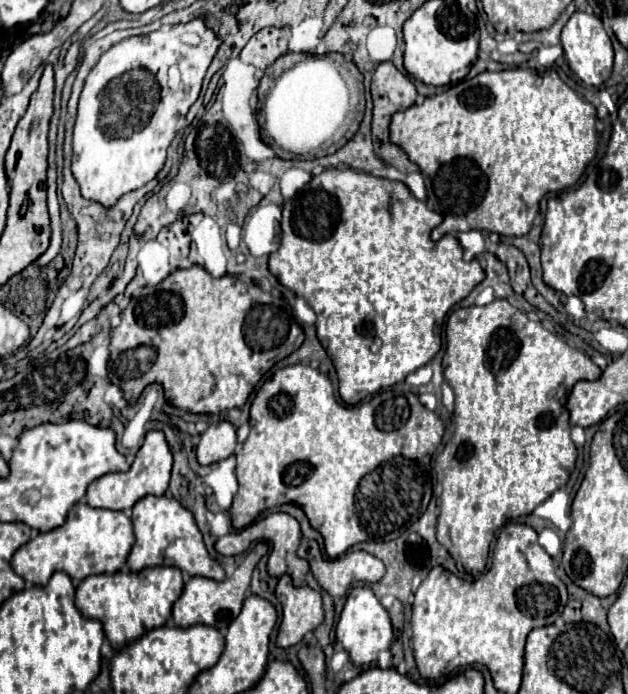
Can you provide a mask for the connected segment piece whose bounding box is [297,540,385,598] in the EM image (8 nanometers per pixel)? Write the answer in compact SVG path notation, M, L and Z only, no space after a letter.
M303 540L301 546L299 546L299 550L297 550L297 554L309 562L315 580L333 598L345 596L347 590L351 588L353 580L355 582L379 582L383 578L383 574L385 574L385 564L377 556L373 556L369 552L363 552L363 550L361 552L349 552L349 554L343 554L339 558L327 558L327 556L321 554L319 544L315 540Z

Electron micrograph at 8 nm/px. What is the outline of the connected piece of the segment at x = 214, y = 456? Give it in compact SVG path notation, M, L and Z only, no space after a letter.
M227 420L209 424L209 428L201 434L197 444L197 460L199 464L213 464L229 458L237 446L235 426Z

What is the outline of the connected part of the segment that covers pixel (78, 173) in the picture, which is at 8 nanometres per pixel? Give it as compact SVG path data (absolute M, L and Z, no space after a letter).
M195 18L187 24L165 26L145 36L133 36L113 44L91 70L85 80L79 114L73 130L73 160L71 170L81 186L81 196L95 200L105 208L113 206L123 194L137 190L151 182L163 168L167 148L173 142L177 130L183 126L185 116L201 92L203 76L219 48L221 40Z

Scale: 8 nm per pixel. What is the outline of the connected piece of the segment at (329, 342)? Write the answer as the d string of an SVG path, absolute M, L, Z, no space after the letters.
M329 168L323 174L313 176L313 180L293 200L284 202L280 222L281 246L277 252L273 252L269 256L269 270L283 286L291 288L297 296L305 298L307 304L317 314L317 322L315 322L317 336L319 336L323 348L327 350L327 354L331 356L331 360L335 364L335 370L339 376L339 394L347 404L359 404L369 394L403 382L407 378L407 374L425 366L441 350L441 330L443 330L443 322L445 322L447 312L457 302L467 298L469 292L485 278L485 272L481 274L481 264L477 260L471 260L471 262L463 260L463 248L455 236L445 235L439 242L431 240L431 230L439 224L441 224L441 214L429 210L425 206L425 202L415 200L403 182L389 180L389 178L377 178L371 174L355 172L351 168L347 168L347 170Z

